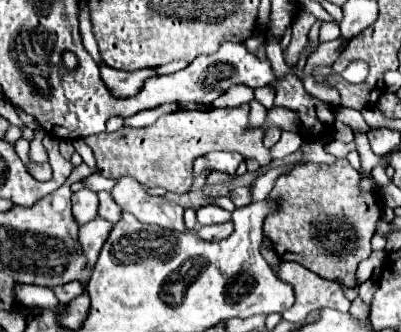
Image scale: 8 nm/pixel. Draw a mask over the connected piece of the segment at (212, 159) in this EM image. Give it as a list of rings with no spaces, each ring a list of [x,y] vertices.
[[[211,152],[207,156],[197,158],[195,174],[201,174],[205,168],[215,168],[215,170],[221,170],[225,174],[235,174],[243,160],[245,158],[237,152]]]

